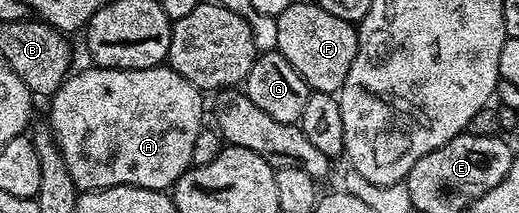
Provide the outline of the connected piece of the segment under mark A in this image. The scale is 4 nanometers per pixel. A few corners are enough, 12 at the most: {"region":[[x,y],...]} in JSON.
{"region":[[168,65],[75,70],[49,130],[79,192],[169,192],[203,92]]}

